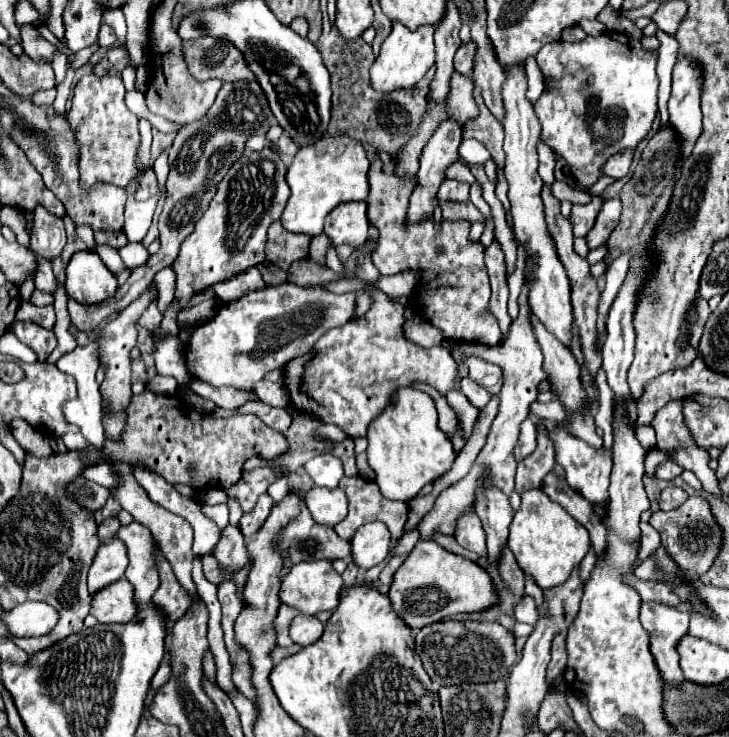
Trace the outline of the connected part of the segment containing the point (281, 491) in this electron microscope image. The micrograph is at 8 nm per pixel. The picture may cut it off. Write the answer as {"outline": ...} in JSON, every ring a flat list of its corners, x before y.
{"outline":[[283,467,283,477,279,477,275,483,271,483,271,487,267,489,267,493,277,501,277,499,283,499,283,495,289,491,287,489,287,479,289,479,289,469]]}

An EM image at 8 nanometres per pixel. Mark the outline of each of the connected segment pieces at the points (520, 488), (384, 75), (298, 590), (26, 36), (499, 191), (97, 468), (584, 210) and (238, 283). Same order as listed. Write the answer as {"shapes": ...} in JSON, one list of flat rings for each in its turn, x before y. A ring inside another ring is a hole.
{"shapes":[[[537,427,537,449,517,463,517,477,515,477,515,491,523,493,531,487,541,485,543,477,551,471,555,463,555,449,545,429]],[[393,23,393,31,381,45,381,53,371,65,369,79,371,87,381,93,389,93,395,89,411,89,435,63,435,47,433,47,433,27,419,27,417,31,407,31,401,23]],[[305,561,293,565,289,573,283,577,279,599,287,607,293,607,303,615,315,615,319,611,333,611,339,605,341,591,343,591,343,579,339,573,335,573,329,561]],[[21,25,19,29,21,29,21,39,23,39,23,49,25,49,25,53,27,53,31,59,35,59,35,61,39,61,39,59,49,59,49,61,51,61,51,55,53,55,53,49,55,49,55,47,53,47,47,39,43,39,43,37,35,31,33,25]],[[497,171,497,187,495,187,495,195,497,195,497,199,503,203,503,207,505,207,505,213,509,211,509,199,507,199,507,181,505,181,505,177,503,177,503,171]],[[109,463,91,465,91,467,87,467,87,471,83,471,81,475,83,475,85,479,89,479,89,481,95,481,95,483,103,485,103,487,113,487,113,485,117,483,117,477,115,477,115,473,111,471]],[[593,195,593,199,587,205,573,205,569,221,573,223,575,237,585,237,591,231,591,227,595,225,595,219,597,219,597,213,599,213,601,205,603,205,601,195]],[[251,267,239,275,223,281,223,283,217,283,213,287,213,291,215,291,219,301,229,303,231,299,239,299,239,297,243,297,251,291,259,291,263,287,265,287,265,281,261,277,261,271,257,267]]]}

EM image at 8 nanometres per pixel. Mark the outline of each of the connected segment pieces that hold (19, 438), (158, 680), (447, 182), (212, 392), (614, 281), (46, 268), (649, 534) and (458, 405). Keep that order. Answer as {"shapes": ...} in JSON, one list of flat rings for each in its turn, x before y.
{"shapes":[[[23,419,11,421,12,434,19,445,36,457,48,457,54,453,49,438,36,431]],[[163,659,163,663,159,665,159,669,157,669,157,673,155,673,155,677,153,677,153,681,151,681,151,689,159,689,165,681,169,679,169,665,167,665,167,661]],[[443,179,439,185,439,199,451,199,451,201,467,201,469,199,469,183,455,181,455,179]],[[191,379,189,387,201,395,203,399,209,399,213,401,217,407,221,409,237,409,241,405,245,405,247,401,251,399,257,399,253,391,231,391,227,387,221,387,221,389,215,389,215,387,207,387,207,383,199,383,195,379]],[[631,250,623,253,611,263,605,273,605,286,601,292,597,309,597,349,600,353,604,342,607,315,626,277,631,254]],[[35,254,39,263,39,271,35,275,35,288,53,295,57,288,56,278,53,274,52,264,48,259]],[[640,522,641,529,641,549,637,557,634,569,653,553,660,545,661,539,659,532,653,528,648,522]],[[449,391,445,397,448,404,455,411,463,429,462,438,467,441,472,435,473,426,478,417,479,410,472,406,463,394,457,391]]]}

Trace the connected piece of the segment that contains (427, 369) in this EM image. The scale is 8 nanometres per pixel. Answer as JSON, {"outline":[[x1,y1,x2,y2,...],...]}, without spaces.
{"outline":[[363,251,357,257,357,279,363,281,365,291,373,299,371,309,363,319,329,329,307,355,293,359,285,367,285,387,291,401,299,409,317,415,323,423,341,427,349,437,363,437,367,433,371,419,375,419,375,415,379,415,391,401,393,389,407,387,413,381,423,381,445,395,445,391,453,389,453,381,459,371,459,365,447,347,435,345,431,349,423,349,403,337,401,327,405,323,405,305,395,303,375,287,381,273,373,265,371,255,373,251]]}

